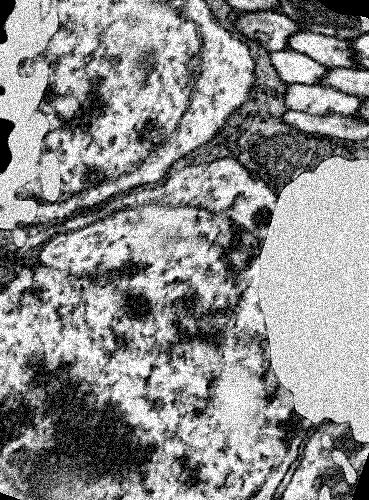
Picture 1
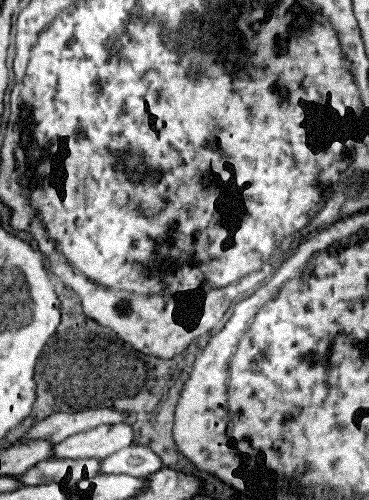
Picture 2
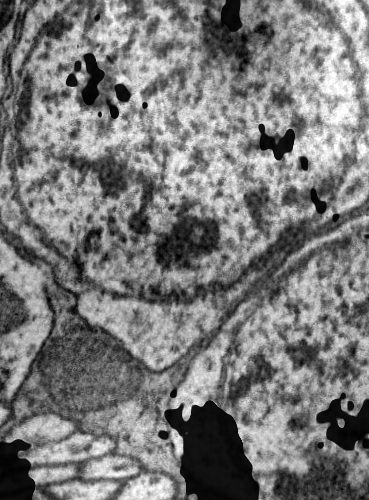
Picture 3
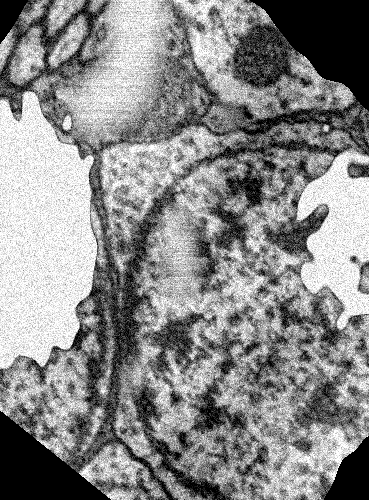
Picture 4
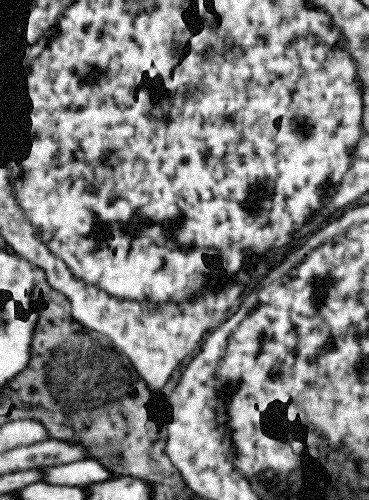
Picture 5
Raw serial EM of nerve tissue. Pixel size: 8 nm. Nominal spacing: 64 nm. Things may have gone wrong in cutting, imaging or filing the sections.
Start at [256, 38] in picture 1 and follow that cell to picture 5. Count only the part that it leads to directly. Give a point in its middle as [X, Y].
[120, 495]

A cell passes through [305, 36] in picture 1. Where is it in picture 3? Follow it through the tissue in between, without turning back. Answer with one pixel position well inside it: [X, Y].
[78, 495]

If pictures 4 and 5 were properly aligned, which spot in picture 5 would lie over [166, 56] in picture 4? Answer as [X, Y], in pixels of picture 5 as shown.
[45, 386]

